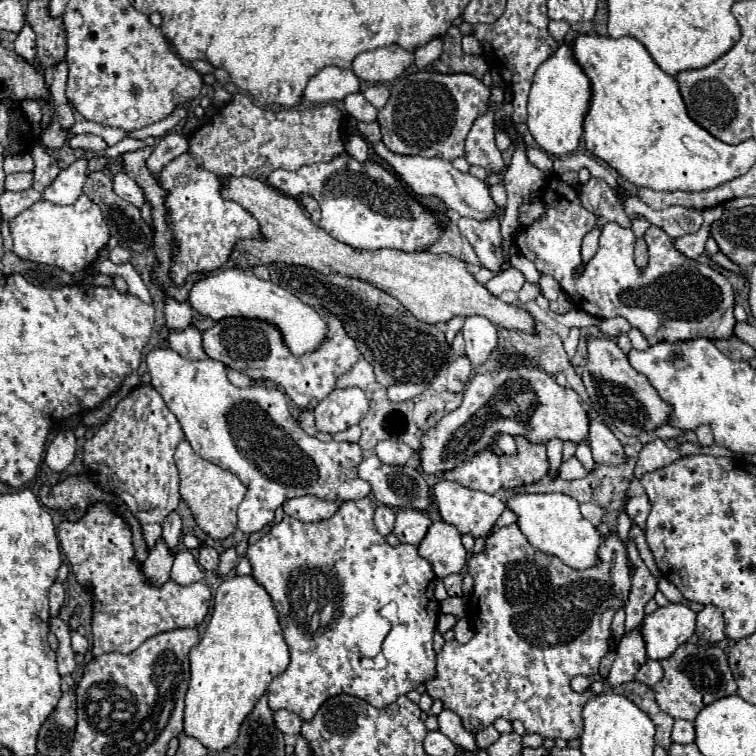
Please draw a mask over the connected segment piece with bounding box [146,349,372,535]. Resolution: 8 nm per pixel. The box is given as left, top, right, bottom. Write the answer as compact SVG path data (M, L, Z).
M154 349L146 357L152 385L162 395L166 407L178 417L186 439L192 449L206 461L232 471L248 489L244 501L238 507L238 529L246 535L260 531L274 519L274 511L288 499L300 495L312 495L324 501L356 501L370 495L372 487L368 481L358 477L358 465L364 459L358 443L336 443L320 441L302 431L298 421L290 415L286 395L272 383L258 383L246 389L234 387L226 377L226 365L214 359L190 361L180 357L172 349Z

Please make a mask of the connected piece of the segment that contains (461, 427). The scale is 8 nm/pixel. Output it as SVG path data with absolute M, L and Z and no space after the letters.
M530 363L514 365L514 367L500 367L496 373L476 373L464 391L462 405L450 415L446 415L428 433L424 433L422 449L420 449L420 463L426 473L444 473L448 469L454 469L458 463L472 459L484 447L494 445L498 433L508 433L512 437L524 435L524 439L528 439L530 443L540 443L540 445L548 443L550 439L582 443L582 441L588 441L588 427L590 427L588 407L580 401L576 391L572 391L570 387L558 385L552 375L548 375L546 371Z

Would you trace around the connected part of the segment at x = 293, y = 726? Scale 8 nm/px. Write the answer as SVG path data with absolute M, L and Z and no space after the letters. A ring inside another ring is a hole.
M280 709L274 713L274 723L276 727L282 731L282 733L290 733L290 735L298 735L300 733L300 725L302 725L302 719L292 713L292 711L286 711L286 709Z

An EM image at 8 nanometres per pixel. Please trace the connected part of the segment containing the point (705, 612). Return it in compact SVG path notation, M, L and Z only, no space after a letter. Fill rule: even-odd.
M706 605L698 617L696 617L696 635L710 641L710 643L716 643L716 641L722 641L726 635L724 635L724 619L722 619L722 611L714 605Z

